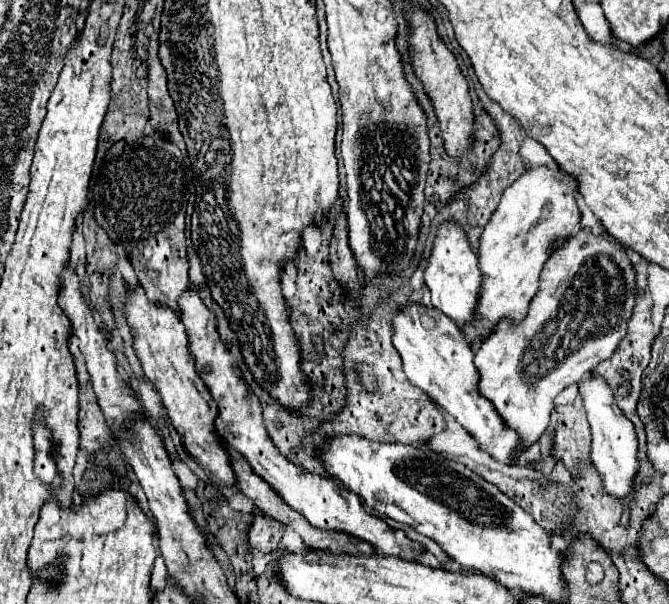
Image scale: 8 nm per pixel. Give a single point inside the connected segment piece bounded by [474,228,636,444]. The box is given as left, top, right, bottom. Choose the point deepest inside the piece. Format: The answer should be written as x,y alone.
577,319

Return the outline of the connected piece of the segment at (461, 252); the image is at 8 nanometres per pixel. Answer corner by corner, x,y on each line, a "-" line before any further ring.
446,222
438,228
424,280
432,294
432,306
450,316
458,324
458,328
466,328
476,320
476,304
478,296
482,294
482,272
478,268
478,258
472,252
460,226

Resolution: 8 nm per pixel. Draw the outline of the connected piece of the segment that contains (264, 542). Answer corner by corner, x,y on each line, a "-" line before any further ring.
256,514
254,522
250,526
248,538
250,538
250,544
256,550
260,550
262,554
274,554
280,548
282,534
284,534
284,526
280,522
276,522
270,516

